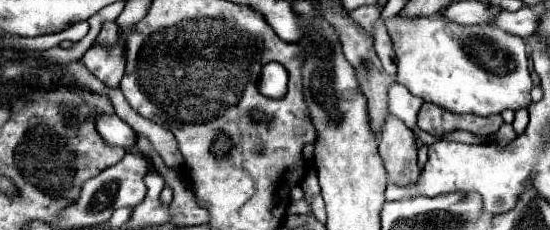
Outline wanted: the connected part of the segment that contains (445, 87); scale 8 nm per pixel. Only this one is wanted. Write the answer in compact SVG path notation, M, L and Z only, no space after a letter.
M391 16L387 32L397 54L397 82L425 102L439 104L455 114L491 116L505 108L519 110L531 102L531 76L527 68L525 42L491 24L459 26L443 20L443 16Z

